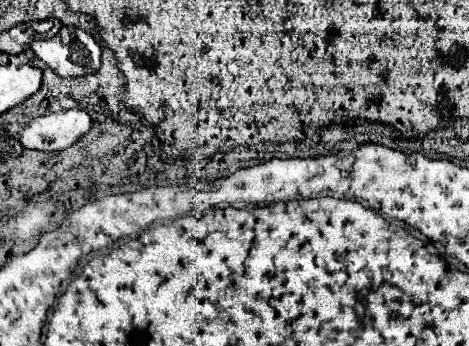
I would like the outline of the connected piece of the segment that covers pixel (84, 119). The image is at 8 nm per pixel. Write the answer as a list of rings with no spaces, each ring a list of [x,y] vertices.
[[[81,109],[49,113],[33,119],[21,133],[21,145],[39,151],[63,151],[77,143],[93,127],[91,117]]]

